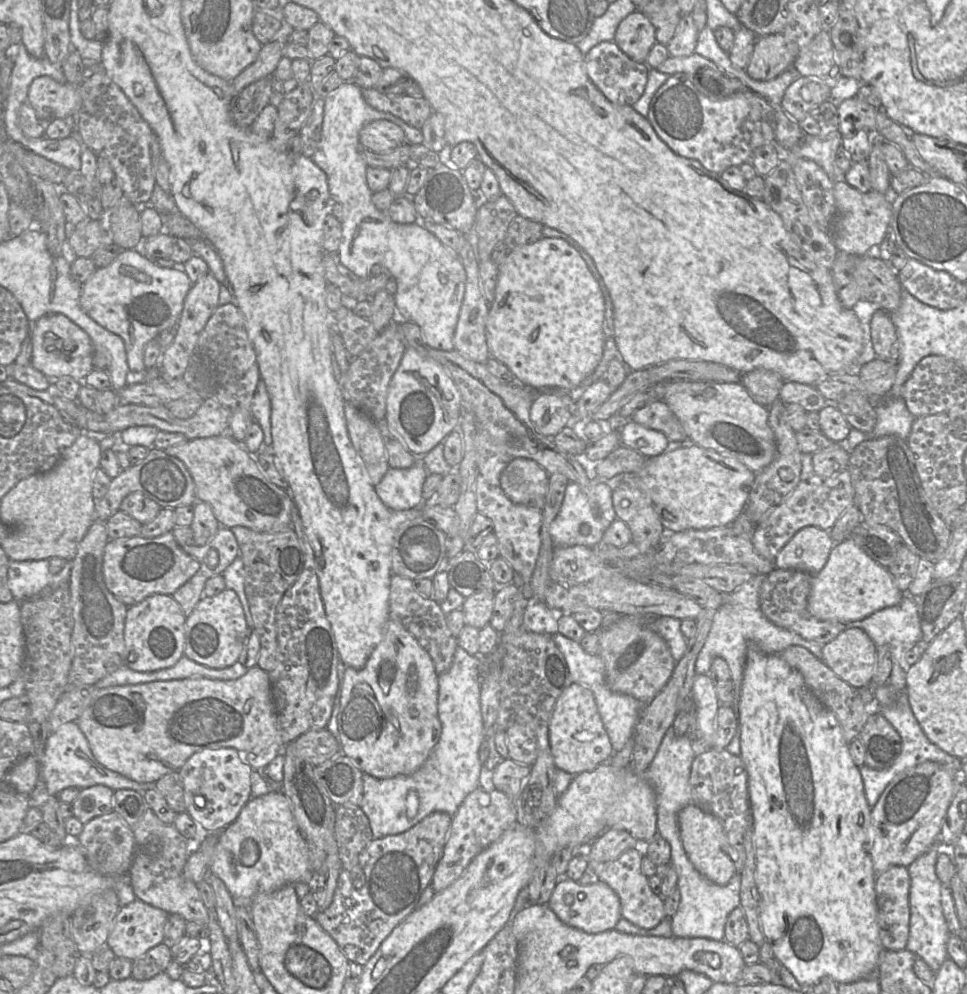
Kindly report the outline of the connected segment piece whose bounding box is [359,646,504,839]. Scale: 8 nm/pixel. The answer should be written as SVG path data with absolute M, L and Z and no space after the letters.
M457 646L451 667L438 675L438 717L441 723L441 736L430 756L418 770L409 775L384 779L363 773L363 795L359 807L369 820L374 839L403 833L436 811L453 816L465 797L479 786L482 767L486 766L492 771L504 760L496 749L496 733L493 726L486 730L486 741L489 747L488 758L484 764L480 761L479 749L484 741L484 728L480 705L479 666L479 656L470 655L463 648Z

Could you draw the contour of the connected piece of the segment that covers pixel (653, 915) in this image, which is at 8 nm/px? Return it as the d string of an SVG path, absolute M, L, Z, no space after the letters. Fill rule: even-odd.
M638 841L636 848L626 850L617 859L599 864L594 873L598 880L607 883L619 896L622 917L643 929L652 929L667 916L664 900L650 888L648 878L642 872L642 858L646 855L646 842Z

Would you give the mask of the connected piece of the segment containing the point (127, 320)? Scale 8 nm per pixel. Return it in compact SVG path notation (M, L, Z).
M124 249L106 267L100 267L81 286L80 306L95 322L122 338L130 371L139 373L147 368L144 364L145 345L166 329L176 328L183 309L184 299L192 282L183 270L164 268L143 256L137 250Z

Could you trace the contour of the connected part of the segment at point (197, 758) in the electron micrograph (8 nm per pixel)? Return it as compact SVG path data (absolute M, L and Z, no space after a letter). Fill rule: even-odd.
M233 748L205 749L194 753L179 769L184 787L184 803L189 816L205 832L221 832L239 815L251 797L251 772L253 768ZM194 797L205 797L206 805L198 808Z

